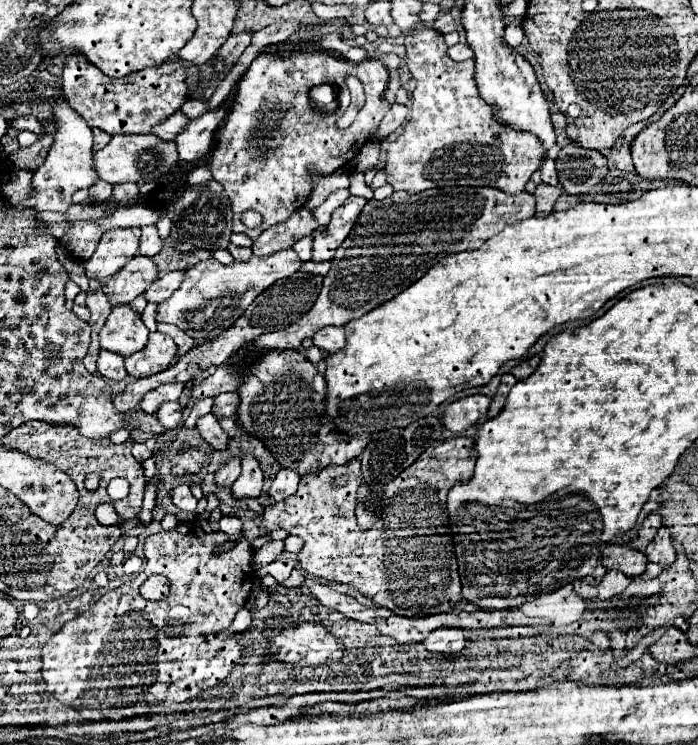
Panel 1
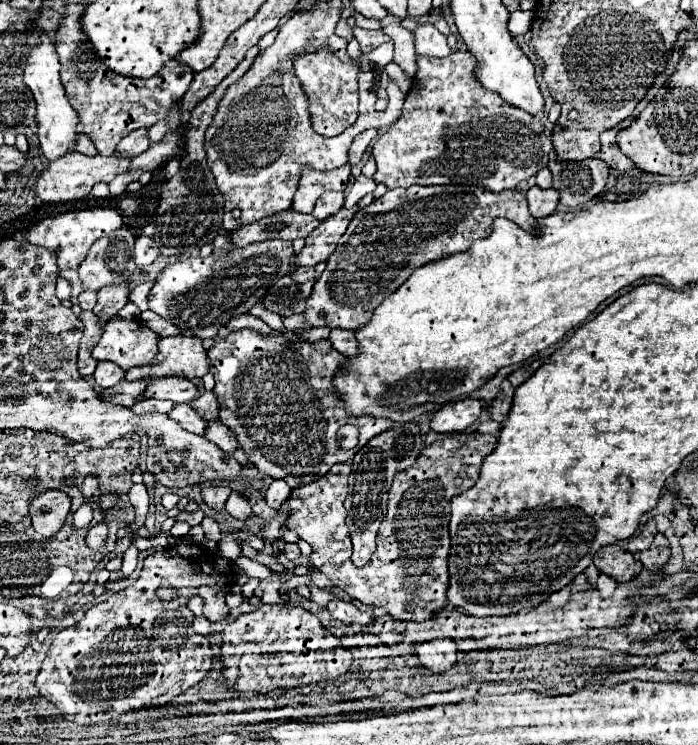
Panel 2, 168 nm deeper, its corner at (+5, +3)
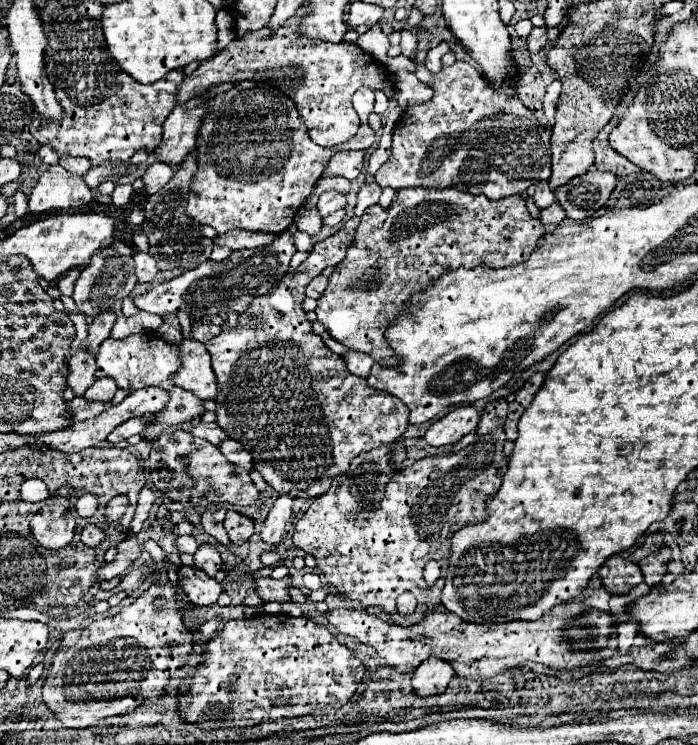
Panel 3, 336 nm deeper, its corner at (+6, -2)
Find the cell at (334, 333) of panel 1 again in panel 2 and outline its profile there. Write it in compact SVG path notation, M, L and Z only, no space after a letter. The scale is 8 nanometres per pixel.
M335 328L335 330L331 330L329 342L343 356L357 356L359 354L359 346L357 346L357 340L355 340L355 332L339 332L339 328Z

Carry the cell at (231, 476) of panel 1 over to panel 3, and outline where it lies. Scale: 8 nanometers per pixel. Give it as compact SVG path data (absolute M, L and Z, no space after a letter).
M218 509L218 511L204 511L202 513L202 527L206 533L210 533L212 537L216 537L216 541L228 545L230 539L228 539L228 533L224 529L224 513L226 509Z

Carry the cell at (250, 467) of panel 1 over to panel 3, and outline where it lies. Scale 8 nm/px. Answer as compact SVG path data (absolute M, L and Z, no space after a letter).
M228 511L226 519L224 519L224 527L230 535L230 541L236 545L242 545L244 541L250 539L250 535L254 533L254 521L250 517L244 517L236 511Z

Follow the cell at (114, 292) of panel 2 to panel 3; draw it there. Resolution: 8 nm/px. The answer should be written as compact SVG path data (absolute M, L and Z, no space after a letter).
M112 311L98 313L98 317L94 317L94 321L92 321L90 329L88 329L88 337L86 337L86 341L82 345L86 349L90 349L90 351L98 349L98 345L110 335L114 321L116 321L116 315Z

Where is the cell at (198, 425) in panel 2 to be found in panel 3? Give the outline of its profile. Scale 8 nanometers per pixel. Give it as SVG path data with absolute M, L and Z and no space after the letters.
M196 423L196 427L190 429L190 433L194 437L200 437L200 439L206 439L214 445L220 445L224 439L226 439L226 433L218 427L218 423Z

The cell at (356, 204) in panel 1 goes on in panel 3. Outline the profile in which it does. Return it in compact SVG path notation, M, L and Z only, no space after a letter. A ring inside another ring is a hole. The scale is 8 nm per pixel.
M352 217L340 231L324 241L318 241L308 259L302 261L296 271L286 273L276 289L272 289L266 297L256 297L256 301L248 305L246 313L240 315L238 327L226 327L226 331L206 343L206 349L212 355L212 369L218 379L216 423L230 439L240 441L246 451L254 453L256 471L260 471L264 481L280 495L286 493L302 499L322 495L328 491L336 475L346 473L356 455L396 441L408 427L408 407L386 391L370 389L366 379L354 377L344 367L342 357L332 353L324 341L312 333L312 323L306 319L302 309L306 285L328 265L338 265L344 259L346 247L354 241L358 221L358 217ZM252 317L260 319L256 329L252 327Z

